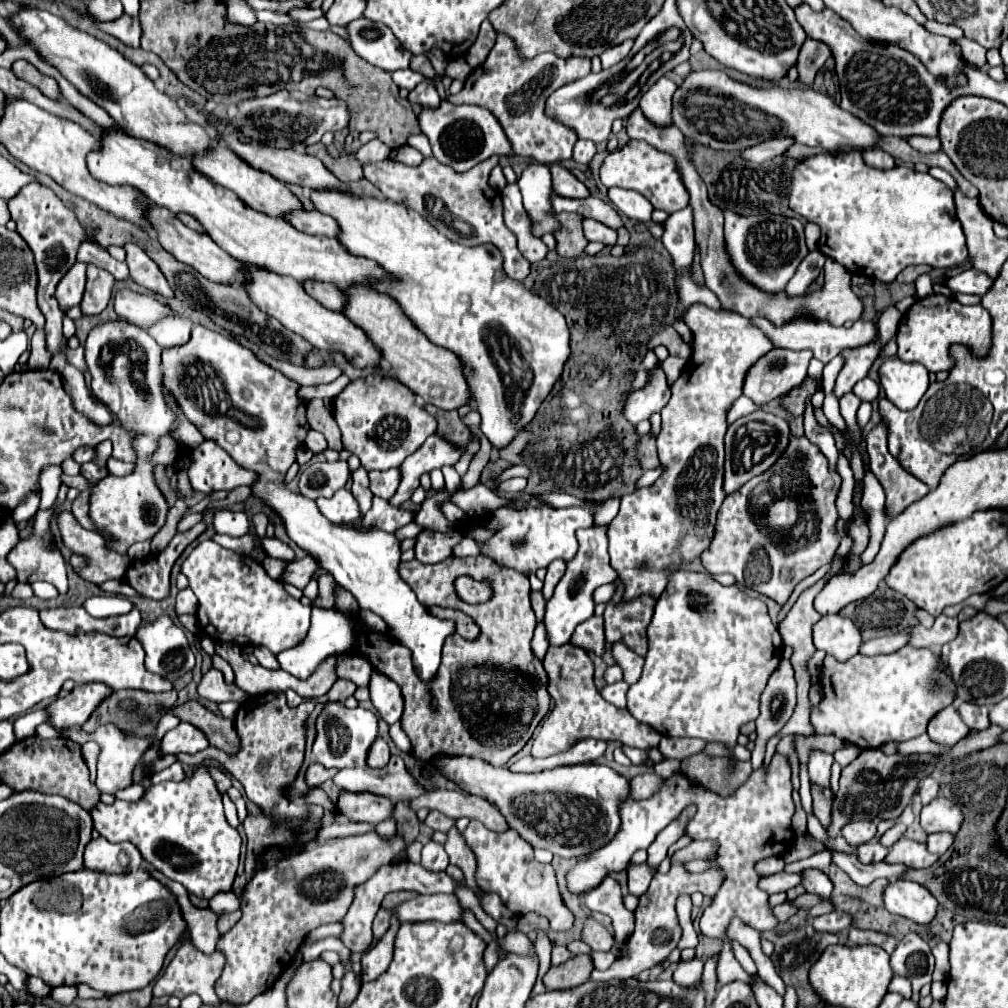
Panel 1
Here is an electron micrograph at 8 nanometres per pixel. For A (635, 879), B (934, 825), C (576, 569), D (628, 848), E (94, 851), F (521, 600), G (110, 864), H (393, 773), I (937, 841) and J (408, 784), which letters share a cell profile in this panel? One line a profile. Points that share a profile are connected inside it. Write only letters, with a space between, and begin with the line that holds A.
A
B
C
D
E G
F
H J
I

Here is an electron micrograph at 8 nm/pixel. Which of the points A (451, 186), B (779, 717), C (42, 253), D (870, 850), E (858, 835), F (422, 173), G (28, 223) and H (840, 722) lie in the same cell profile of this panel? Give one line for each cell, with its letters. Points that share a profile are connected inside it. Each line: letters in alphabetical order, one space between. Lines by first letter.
A F
B
C G
D
E
H

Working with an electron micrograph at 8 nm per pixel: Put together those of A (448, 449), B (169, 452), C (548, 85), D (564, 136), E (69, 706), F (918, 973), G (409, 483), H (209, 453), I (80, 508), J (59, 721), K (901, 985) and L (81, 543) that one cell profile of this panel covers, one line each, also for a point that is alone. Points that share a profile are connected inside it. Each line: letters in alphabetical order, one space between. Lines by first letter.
A G
B
C D
E J
F
H
I
K
L

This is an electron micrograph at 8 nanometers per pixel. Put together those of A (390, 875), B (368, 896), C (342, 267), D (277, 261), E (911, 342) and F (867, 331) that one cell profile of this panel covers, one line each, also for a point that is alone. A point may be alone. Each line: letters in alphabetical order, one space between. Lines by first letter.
A B
C D
E
F

